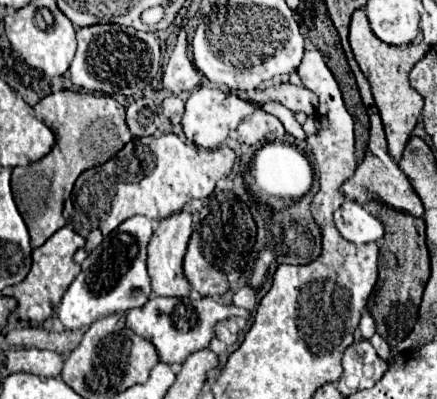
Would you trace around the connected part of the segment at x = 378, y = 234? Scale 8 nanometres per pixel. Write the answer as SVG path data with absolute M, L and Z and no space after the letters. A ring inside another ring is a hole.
M344 201L338 211L334 211L334 225L338 233L352 243L372 243L384 237L382 223L354 201Z

